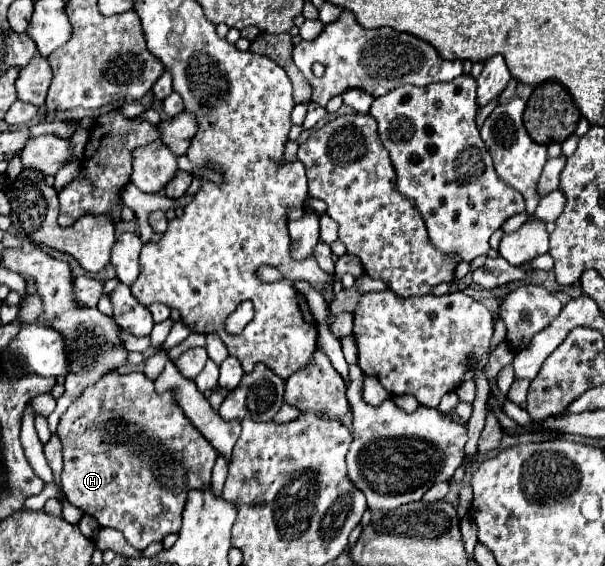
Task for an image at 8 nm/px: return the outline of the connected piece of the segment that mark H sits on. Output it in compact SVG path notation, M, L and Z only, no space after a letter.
M145 373L103 375L65 411L57 435L63 445L61 483L69 503L95 517L99 527L121 531L135 549L145 549L151 541L163 541L169 533L179 533L187 493L211 485L211 471L217 461L215 449L183 415L173 393L159 395Z

